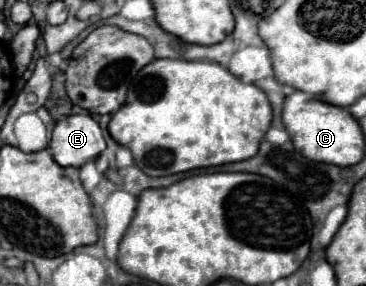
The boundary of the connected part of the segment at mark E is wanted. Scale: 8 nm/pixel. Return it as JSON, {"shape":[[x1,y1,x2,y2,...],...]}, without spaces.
{"shape":[[70,115,56,123,50,151,62,167,80,167,106,149,98,123,90,115]]}

